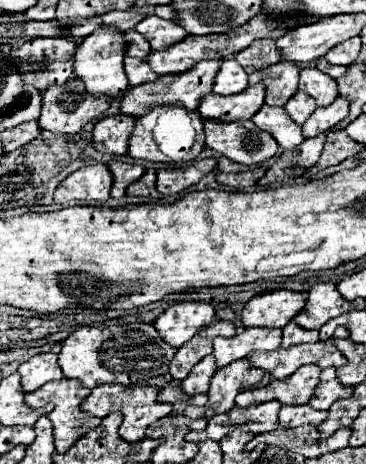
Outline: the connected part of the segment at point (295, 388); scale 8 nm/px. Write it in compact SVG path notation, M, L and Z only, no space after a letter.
M303 365L291 377L285 377L281 381L271 381L265 387L243 391L241 395L237 395L235 403L237 407L251 407L277 399L283 405L305 405L311 399L315 385L319 383L319 373L321 373L319 367Z

